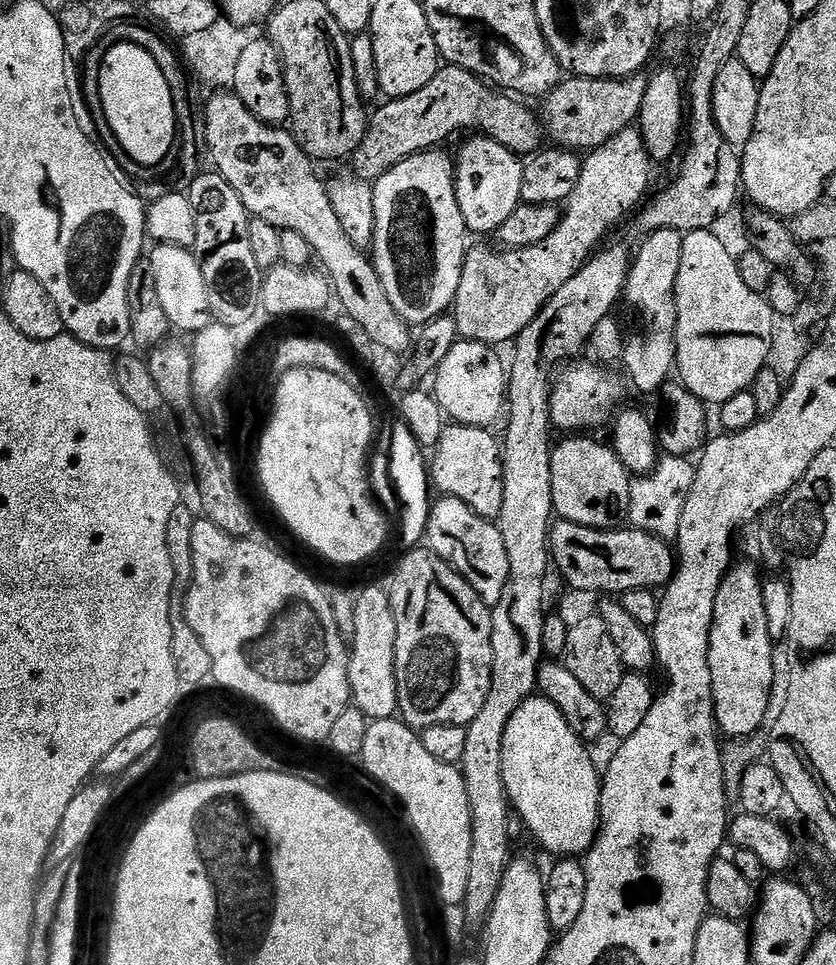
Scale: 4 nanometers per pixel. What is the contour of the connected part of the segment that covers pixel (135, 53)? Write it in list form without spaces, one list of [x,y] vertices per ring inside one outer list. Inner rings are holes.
[[[116,42],[112,49],[104,52],[104,61],[101,64],[101,100],[110,129],[121,143],[121,148],[143,168],[156,170],[156,167],[173,155],[177,147],[176,107],[170,94],[170,86],[166,82],[166,74],[158,66],[158,62],[142,46]]]

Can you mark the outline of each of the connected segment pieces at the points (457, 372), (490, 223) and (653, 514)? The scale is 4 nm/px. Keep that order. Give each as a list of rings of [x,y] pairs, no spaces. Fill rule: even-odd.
[[[463,338],[450,346],[450,354],[446,354],[434,377],[436,401],[449,421],[488,428],[499,416],[501,419],[506,408],[509,369],[505,357],[503,360],[496,352],[499,351],[491,344]]]
[[[476,134],[473,140],[468,140],[460,148],[460,153],[455,153],[454,167],[456,169],[456,197],[458,206],[464,215],[464,221],[469,233],[492,232],[499,233],[502,222],[514,214],[514,210],[520,207],[522,201],[522,174],[524,164],[517,153],[511,152],[506,146],[502,146],[497,140],[491,139],[483,134]]]
[[[663,455],[652,472],[633,481],[628,511],[628,522],[633,529],[650,533],[665,542],[675,541],[682,510],[696,477],[696,467],[689,462],[687,457]]]

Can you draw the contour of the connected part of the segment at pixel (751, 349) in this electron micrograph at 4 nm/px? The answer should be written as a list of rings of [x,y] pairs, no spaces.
[[[703,228],[702,230],[684,233],[684,241],[682,242],[682,262],[678,266],[678,282],[676,283],[676,313],[678,314],[678,322],[676,323],[675,371],[678,373],[678,376],[680,372],[681,377],[679,376],[679,379],[682,381],[685,388],[689,388],[697,398],[707,402],[709,405],[713,404],[713,406],[724,404],[730,398],[734,398],[734,394],[749,391],[752,387],[752,383],[758,378],[758,374],[765,371],[772,360],[771,324],[774,313],[764,296],[754,294],[754,290],[748,289],[746,287],[746,282],[742,282],[742,274],[738,274],[736,261],[737,259],[729,255],[729,251],[722,246],[722,243],[718,242],[718,238],[711,230]]]

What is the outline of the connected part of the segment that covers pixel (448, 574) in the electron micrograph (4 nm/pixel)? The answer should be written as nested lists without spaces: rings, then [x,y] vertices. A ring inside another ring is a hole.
[[[408,550],[400,560],[396,573],[392,576],[392,588],[390,587],[390,603],[392,606],[392,617],[396,623],[394,629],[394,651],[390,656],[390,663],[396,671],[396,698],[395,703],[400,704],[399,715],[405,724],[413,730],[423,730],[430,726],[467,726],[478,718],[482,706],[486,706],[486,694],[490,694],[490,682],[492,681],[492,610],[489,605],[478,598],[478,594],[461,576],[450,567],[445,560],[439,560],[430,550]]]

